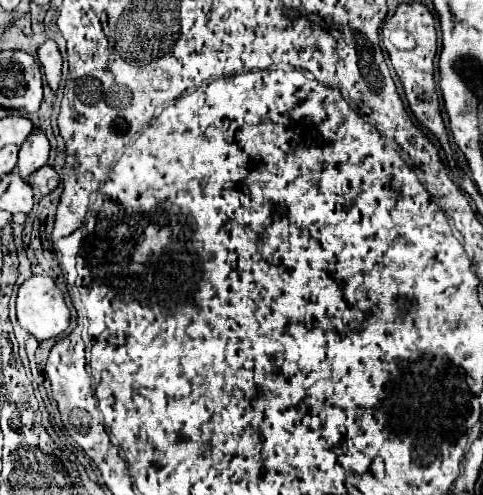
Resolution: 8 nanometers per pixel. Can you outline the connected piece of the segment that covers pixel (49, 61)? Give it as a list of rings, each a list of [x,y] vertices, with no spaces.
[[[46,40],[42,46],[38,46],[38,60],[50,88],[56,92],[62,80],[62,56],[58,44],[54,40]]]

